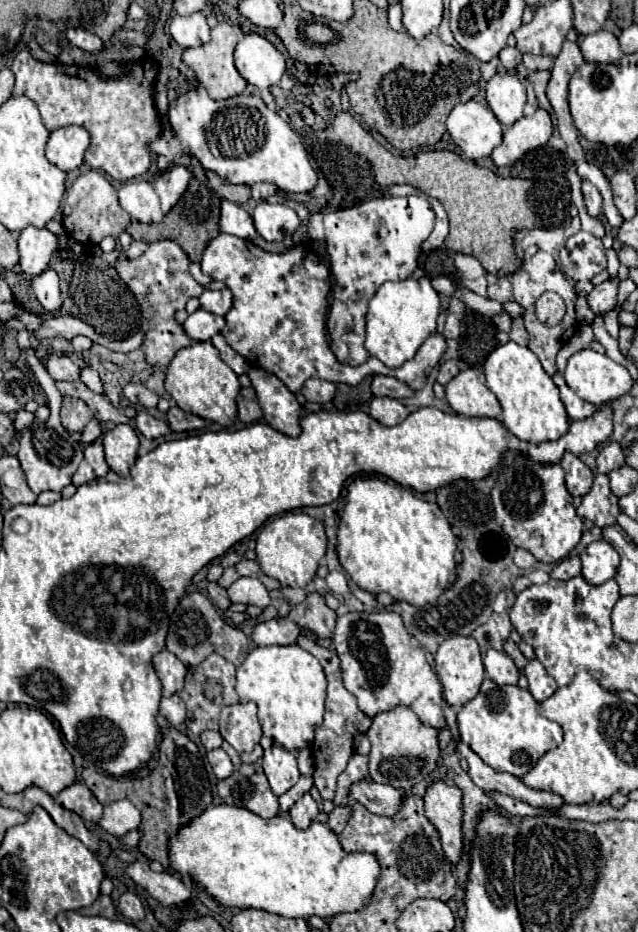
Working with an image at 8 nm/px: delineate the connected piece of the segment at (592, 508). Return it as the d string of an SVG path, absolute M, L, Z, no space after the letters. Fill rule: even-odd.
M595 475L591 491L583 497L581 505L577 507L577 515L593 521L597 527L607 527L615 523L619 515L619 505L617 497L611 493L607 475Z

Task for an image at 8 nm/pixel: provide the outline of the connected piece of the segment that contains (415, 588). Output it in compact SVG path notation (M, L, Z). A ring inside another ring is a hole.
M355 477L347 487L345 507L337 531L337 555L343 569L351 575L357 587L377 595L389 593L397 601L407 601L417 607L435 603L449 587L449 577L455 573L455 535L449 521L437 503L415 497L413 491L381 477Z

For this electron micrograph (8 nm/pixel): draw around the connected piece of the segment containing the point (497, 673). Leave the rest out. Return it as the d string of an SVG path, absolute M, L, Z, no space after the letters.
M489 649L483 657L483 665L485 665L485 673L497 683L497 685L517 685L519 679L519 669L515 667L513 659L503 653L503 651L495 651Z

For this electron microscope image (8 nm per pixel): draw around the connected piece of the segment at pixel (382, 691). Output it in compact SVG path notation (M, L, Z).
M391 611L381 613L347 613L337 617L333 645L341 659L343 683L349 693L359 701L361 711L375 717L381 711L389 711L397 705L411 707L425 725L441 729L445 717L441 711L441 683L425 659L421 647L413 647L401 615Z

